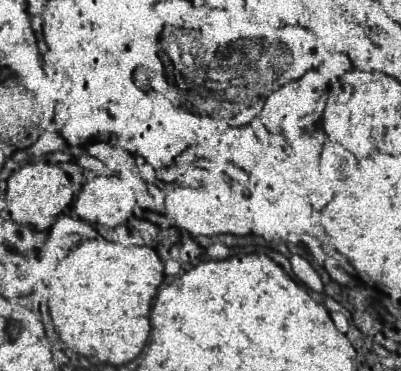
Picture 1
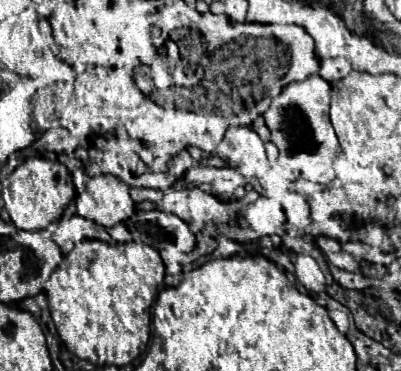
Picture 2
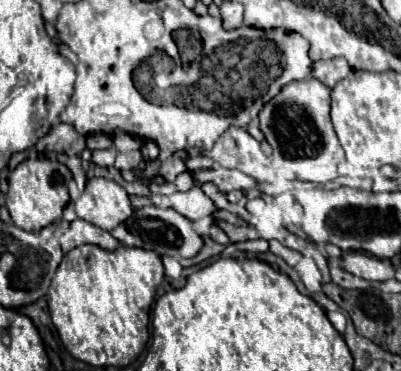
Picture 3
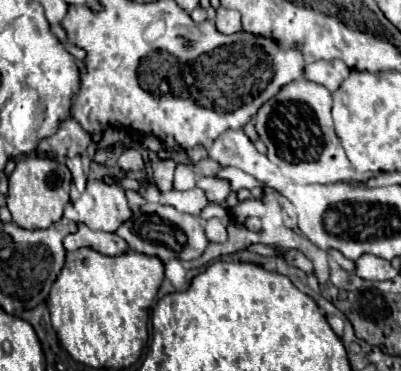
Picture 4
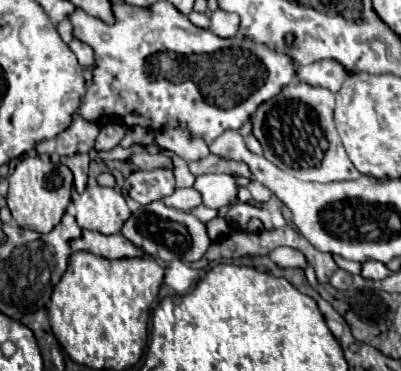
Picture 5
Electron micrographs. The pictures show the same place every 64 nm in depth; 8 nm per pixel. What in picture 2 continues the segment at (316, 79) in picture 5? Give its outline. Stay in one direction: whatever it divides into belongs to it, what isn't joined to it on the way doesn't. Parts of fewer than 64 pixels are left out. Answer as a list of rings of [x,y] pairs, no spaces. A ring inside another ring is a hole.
[[[328,58],[328,60],[322,60],[320,62],[320,70],[318,70],[318,76],[326,82],[336,82],[340,80],[342,76],[346,76],[350,72],[350,64],[346,58]]]

